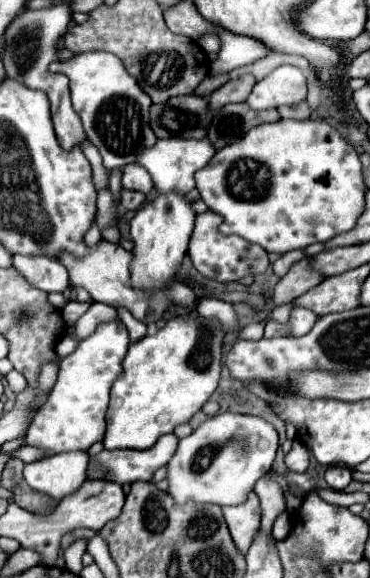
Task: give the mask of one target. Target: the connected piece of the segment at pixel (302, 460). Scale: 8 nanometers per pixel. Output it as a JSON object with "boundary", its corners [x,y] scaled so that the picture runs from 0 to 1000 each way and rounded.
{"boundary":[[[795,760],[795,770],[789,770],[789,780],[773,787],[773,804],[784,815],[800,815],[800,818],[816,818],[832,811],[832,801],[838,801],[838,784],[827,777],[827,770],[816,770],[816,763]]]}

